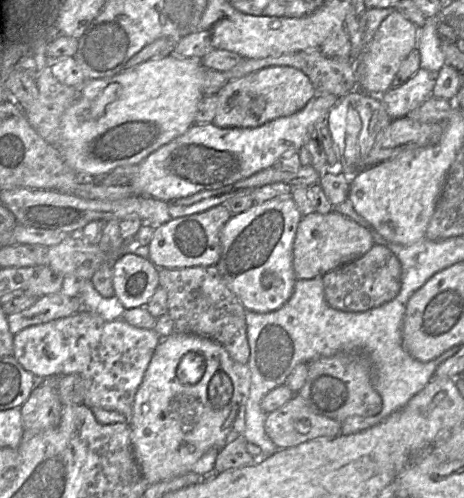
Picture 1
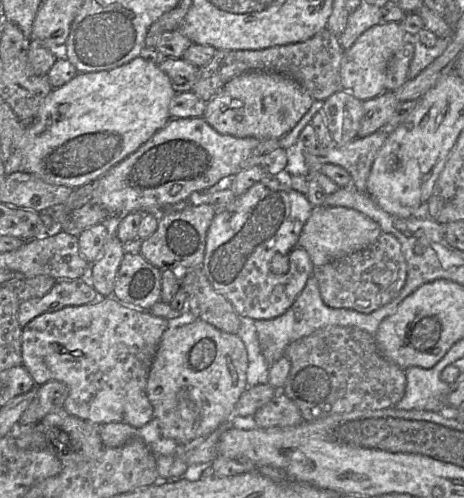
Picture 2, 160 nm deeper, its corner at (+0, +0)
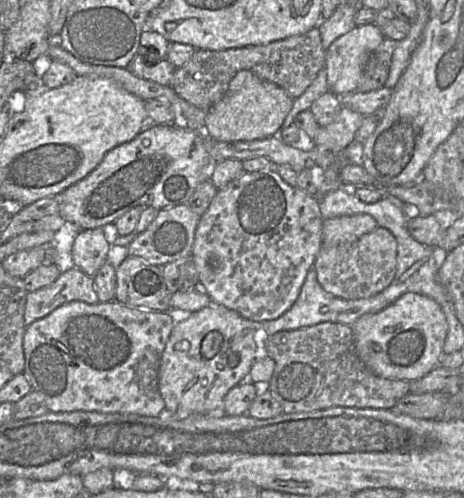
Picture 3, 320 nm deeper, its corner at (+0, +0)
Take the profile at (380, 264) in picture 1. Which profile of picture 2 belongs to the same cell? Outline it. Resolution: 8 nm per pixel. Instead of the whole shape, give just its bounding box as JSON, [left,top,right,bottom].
[312,232,407,314]

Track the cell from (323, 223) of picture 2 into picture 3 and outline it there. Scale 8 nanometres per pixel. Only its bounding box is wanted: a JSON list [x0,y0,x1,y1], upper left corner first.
[322,214,378,246]

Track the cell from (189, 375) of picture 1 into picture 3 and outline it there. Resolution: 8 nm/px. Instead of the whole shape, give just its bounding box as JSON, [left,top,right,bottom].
[158,301,261,419]

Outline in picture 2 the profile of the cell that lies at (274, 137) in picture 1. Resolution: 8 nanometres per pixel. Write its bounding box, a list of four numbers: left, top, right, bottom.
[91,117,279,217]

